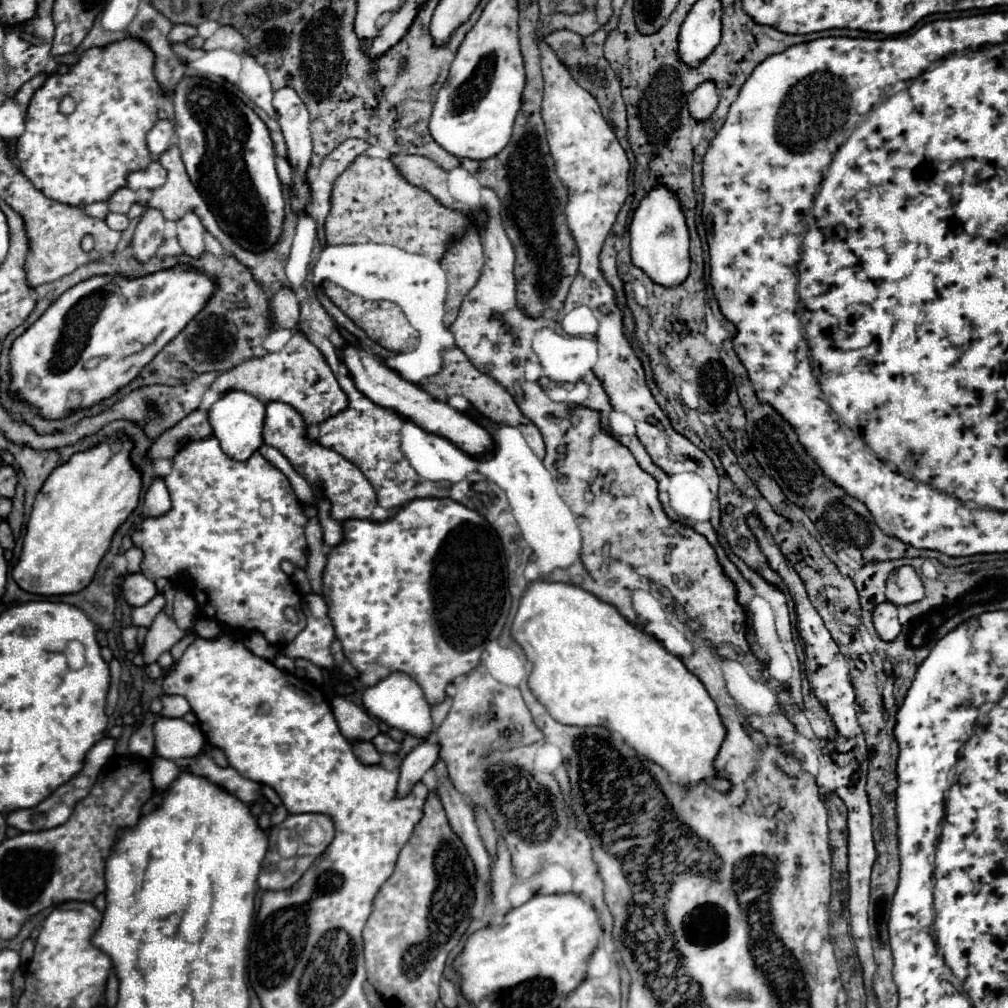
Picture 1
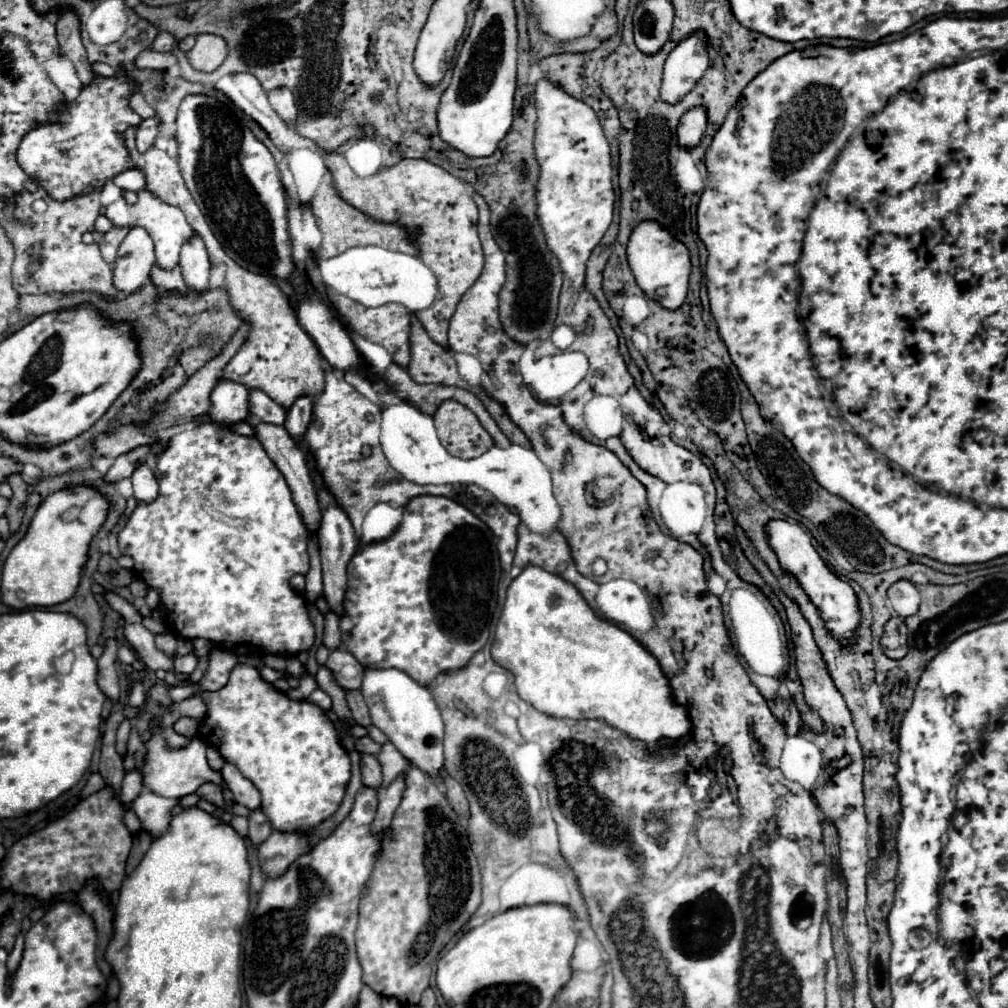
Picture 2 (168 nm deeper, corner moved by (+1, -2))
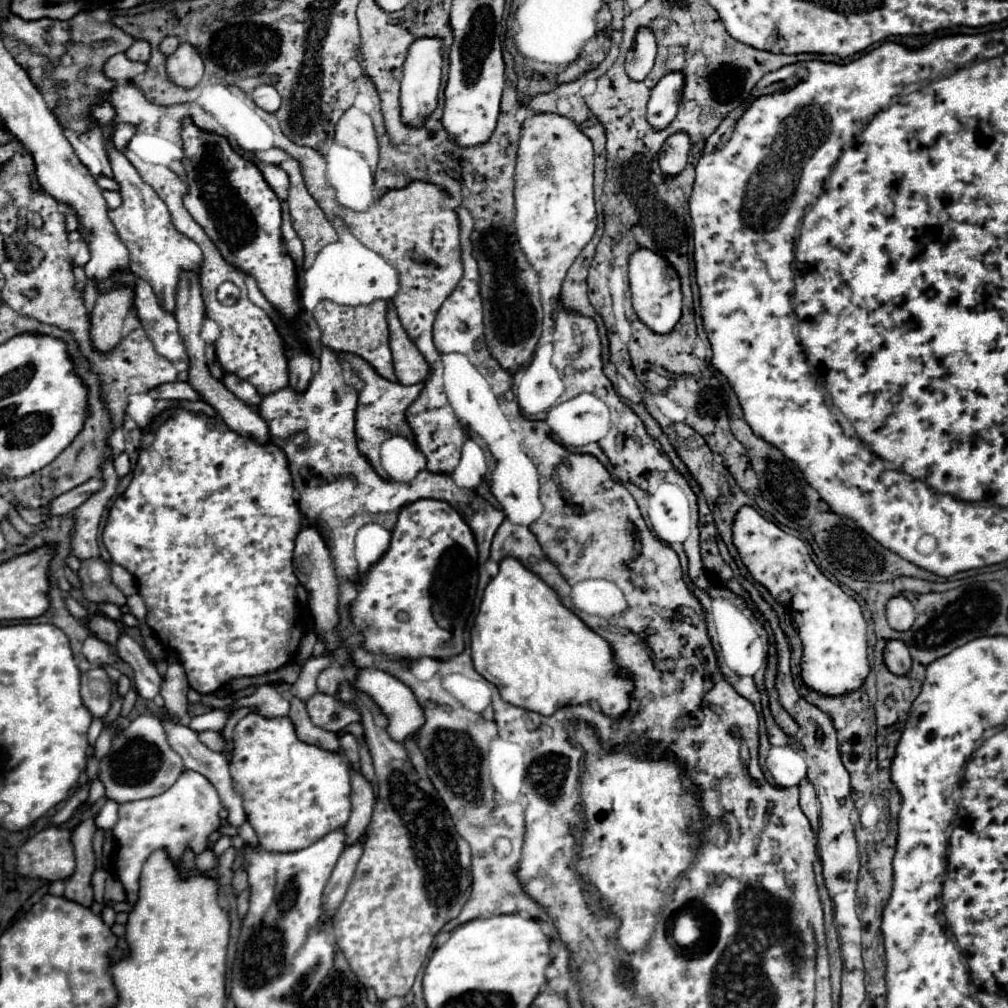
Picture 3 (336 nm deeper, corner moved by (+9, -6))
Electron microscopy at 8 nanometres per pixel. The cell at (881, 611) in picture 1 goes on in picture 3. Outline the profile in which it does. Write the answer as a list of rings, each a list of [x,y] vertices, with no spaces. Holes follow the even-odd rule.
[[[889,640],[883,652],[883,660],[885,666],[893,672],[893,674],[907,674],[911,668],[911,656],[907,646],[901,640]]]

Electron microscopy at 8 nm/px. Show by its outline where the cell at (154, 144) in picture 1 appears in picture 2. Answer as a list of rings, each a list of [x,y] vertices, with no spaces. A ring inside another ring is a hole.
[[[147,118],[139,124],[139,128],[135,130],[135,142],[137,142],[137,150],[145,152],[153,146],[153,140],[159,132],[159,120],[157,118]]]

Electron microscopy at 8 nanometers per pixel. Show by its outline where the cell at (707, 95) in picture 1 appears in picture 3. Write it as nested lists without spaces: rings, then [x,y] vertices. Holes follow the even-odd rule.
[[[687,132],[671,134],[665,140],[663,148],[659,150],[659,166],[661,166],[663,174],[665,176],[679,174],[687,164],[689,150],[691,150],[691,140],[689,140]]]

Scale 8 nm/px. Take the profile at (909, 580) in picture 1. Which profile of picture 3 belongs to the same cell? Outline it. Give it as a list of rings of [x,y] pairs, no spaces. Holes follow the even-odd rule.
[[[893,596],[887,602],[887,622],[893,630],[909,630],[915,620],[913,604],[905,596]]]

